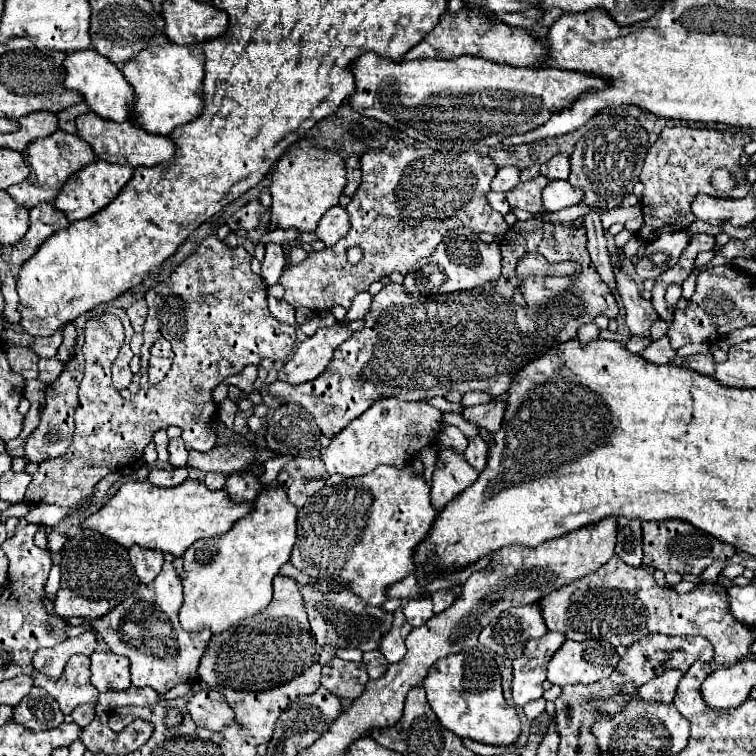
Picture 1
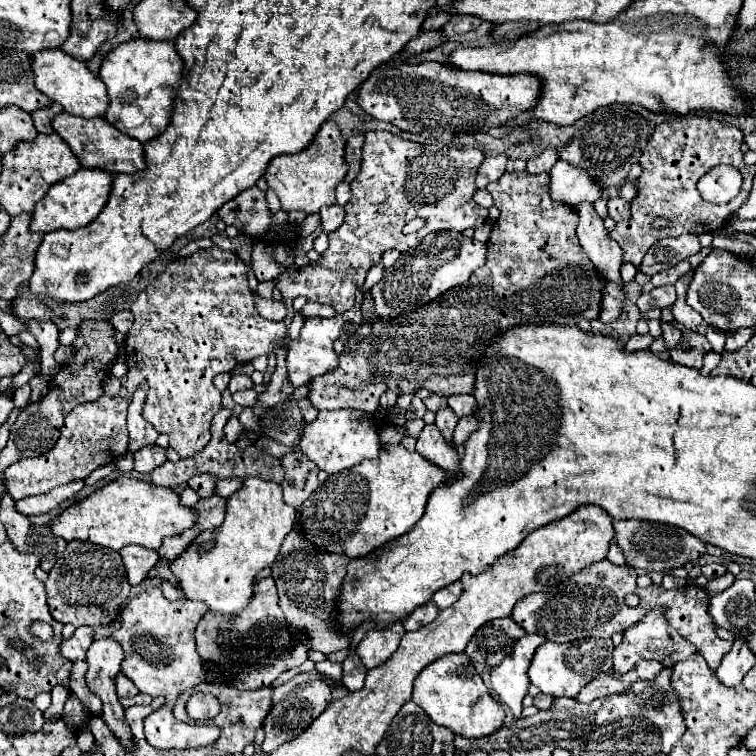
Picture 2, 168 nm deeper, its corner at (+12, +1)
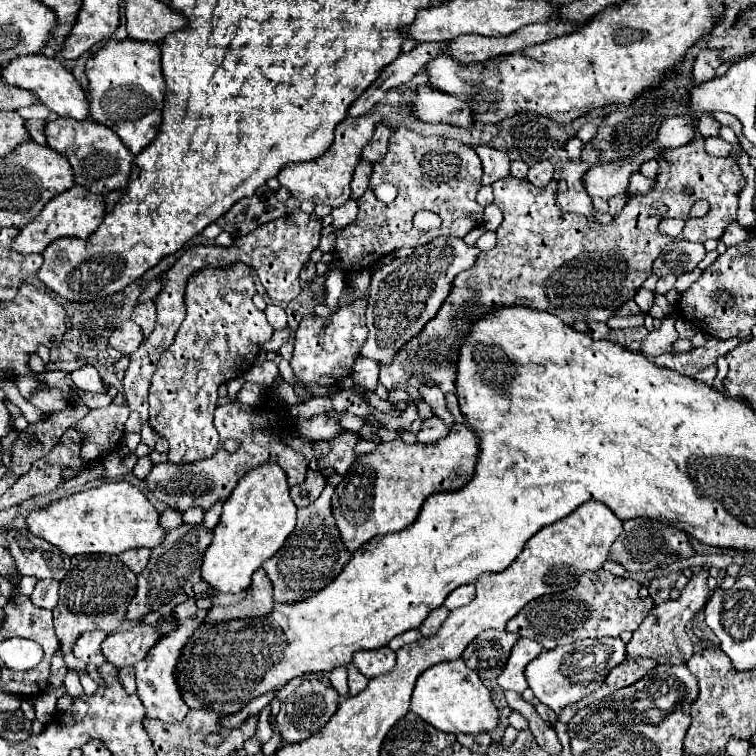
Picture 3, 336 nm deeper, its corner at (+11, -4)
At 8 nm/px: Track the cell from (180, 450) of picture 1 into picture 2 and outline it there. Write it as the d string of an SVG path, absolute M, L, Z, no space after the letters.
M158 445L144 447L134 453L134 471L138 473L152 473L166 461L166 449Z

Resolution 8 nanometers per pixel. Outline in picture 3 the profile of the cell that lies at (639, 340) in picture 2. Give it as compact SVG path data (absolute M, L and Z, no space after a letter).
M669 316L661 322L661 328L659 330L653 330L649 332L649 336L643 340L643 354L647 358L655 358L659 354L665 354L665 352L673 352L673 344L677 342L679 334L675 330L675 320L677 316Z

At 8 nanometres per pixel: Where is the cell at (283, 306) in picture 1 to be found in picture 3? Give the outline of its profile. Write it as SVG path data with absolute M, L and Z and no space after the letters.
M269 304L267 310L265 310L265 314L267 314L267 322L273 326L273 330L283 330L283 328L287 328L287 316L285 316L283 306L279 306L279 304Z

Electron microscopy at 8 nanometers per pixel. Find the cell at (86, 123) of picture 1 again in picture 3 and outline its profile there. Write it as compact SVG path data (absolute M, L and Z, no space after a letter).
M57 118L45 124L45 138L47 146L63 154L71 164L75 184L101 196L125 188L135 156L121 142L121 138L117 138L117 134L113 134L113 130L109 130L107 126L101 126L91 118L81 122L73 118Z

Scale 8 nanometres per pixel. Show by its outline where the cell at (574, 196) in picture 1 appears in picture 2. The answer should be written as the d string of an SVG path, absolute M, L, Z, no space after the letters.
M558 161L550 171L550 197L564 205L576 207L582 201L598 201L602 189L580 169Z

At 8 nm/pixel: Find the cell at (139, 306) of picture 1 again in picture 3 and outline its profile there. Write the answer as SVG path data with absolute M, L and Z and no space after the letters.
M125 320L109 338L109 346L131 356L143 342L143 332L133 320Z

